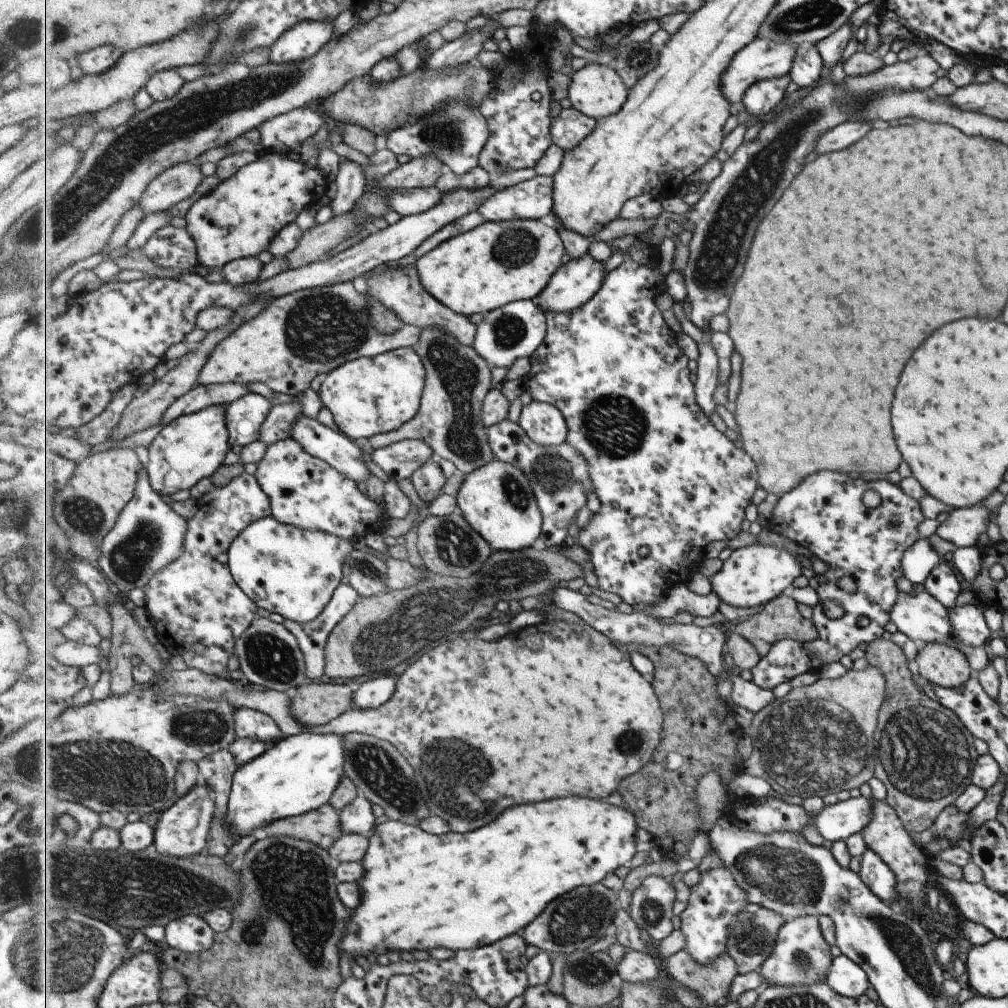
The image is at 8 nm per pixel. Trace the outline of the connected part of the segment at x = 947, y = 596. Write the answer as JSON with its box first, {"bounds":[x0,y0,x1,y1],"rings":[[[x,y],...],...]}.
{"bounds":[922,562,961,609],"rings":[[[941,562],[934,566],[922,585],[934,600],[946,609],[955,607],[955,598],[961,590],[953,570],[947,564]]]}

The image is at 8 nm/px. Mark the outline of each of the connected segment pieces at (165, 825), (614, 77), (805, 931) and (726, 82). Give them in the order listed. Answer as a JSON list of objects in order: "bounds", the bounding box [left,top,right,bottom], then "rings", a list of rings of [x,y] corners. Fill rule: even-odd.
[{"bounds":[154,782,216,857],"rings":[[[201,782],[184,797],[178,797],[173,806],[162,813],[156,825],[154,845],[160,853],[173,857],[189,857],[201,854],[210,842],[216,802],[207,784]]]},{"bounds":[569,62,630,119],"rings":[[[590,62],[571,77],[569,100],[572,108],[594,119],[617,114],[630,96],[629,86],[613,65]]]},{"bounds":[760,914,831,986],"rings":[[[809,914],[788,921],[781,927],[775,950],[763,963],[760,972],[766,979],[766,986],[812,985],[824,982],[831,964],[829,946],[820,933],[817,915]]]},{"bounds":[721,39,799,104],"rings":[[[755,39],[735,54],[732,63],[723,73],[721,84],[723,94],[731,104],[742,102],[747,90],[755,83],[765,79],[787,76],[793,68],[794,58],[799,46],[791,43],[780,43],[769,39]]]}]

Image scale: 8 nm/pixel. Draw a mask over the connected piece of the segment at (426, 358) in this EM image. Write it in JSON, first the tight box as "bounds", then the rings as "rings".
{"bounds":[369,327,496,475],"rings":[[[434,327],[423,329],[414,349],[426,366],[426,390],[418,415],[397,430],[369,439],[376,450],[405,440],[421,439],[434,448],[436,458],[451,461],[466,475],[496,459],[484,423],[484,402],[493,389],[491,368],[473,347],[465,346],[454,336]]]}

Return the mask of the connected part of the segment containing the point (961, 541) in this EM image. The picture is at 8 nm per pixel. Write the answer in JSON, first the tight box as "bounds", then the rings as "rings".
{"bounds":[935,505,994,548],"rings":[[[973,505],[972,507],[965,507],[960,509],[953,509],[949,512],[948,517],[936,529],[935,534],[946,540],[948,543],[953,543],[956,548],[970,547],[976,544],[978,536],[985,533],[985,525],[989,521],[993,521],[994,509],[988,509],[983,505]]]}

